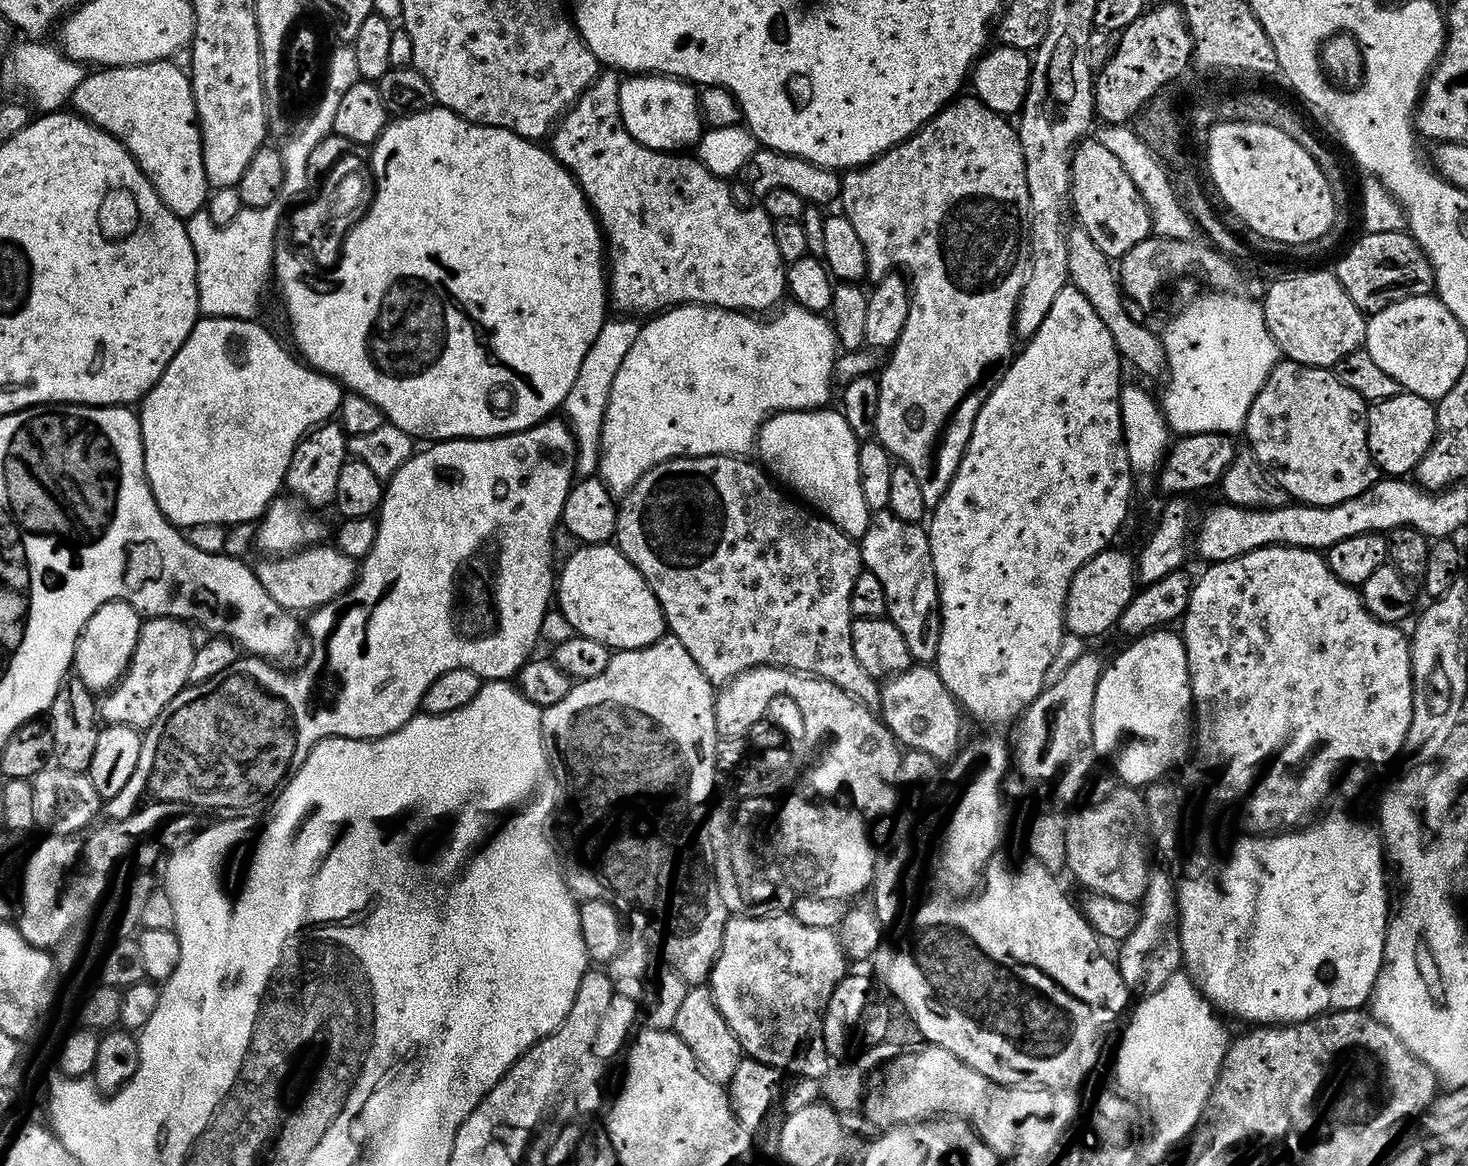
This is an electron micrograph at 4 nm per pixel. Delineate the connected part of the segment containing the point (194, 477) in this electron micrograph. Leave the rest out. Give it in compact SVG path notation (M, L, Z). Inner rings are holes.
M204 316L197 320L196 325L190 330L186 342L182 342L182 346L166 366L160 381L144 395L143 400L139 401L138 415L140 437L144 447L144 473L162 514L170 523L181 529L187 530L199 524L233 526L232 524L248 524L251 520L252 523L259 521L269 504L277 499L279 492L276 491L284 488L284 475L290 466L290 458L294 454L298 442L313 428L318 427L319 424L329 423L339 413L340 400L345 393L342 385L332 377L317 372L315 368L309 368L291 351L288 353L262 325L256 323L255 319L239 320L225 316Z

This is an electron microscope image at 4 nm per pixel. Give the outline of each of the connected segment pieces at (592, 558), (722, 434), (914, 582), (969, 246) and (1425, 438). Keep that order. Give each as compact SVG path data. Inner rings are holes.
M615 543L589 544L577 548L580 549L565 562L564 569L561 572L559 569L558 583L554 588L555 599L560 599L560 612L575 635L594 639L611 650L645 648L665 635L664 611L660 609L658 598L654 598L642 574L638 574L638 570L623 556Z
M792 302L789 308L781 307L780 316L773 320L757 318L743 310L730 308L713 308L710 304L677 304L649 319L634 338L634 346L630 346L626 358L622 358L622 367L614 374L614 386L610 390L610 402L606 410L606 418L600 435L600 463L598 465L599 479L614 494L623 494L654 466L672 460L676 456L739 456L743 457L753 451L756 443L756 433L761 424L774 412L802 412L809 408L818 408L829 403L828 391L834 388L832 367L838 363L838 345L836 334L831 323L821 313L812 312L802 305Z
M887 510L877 512L869 519L866 534L858 543L863 567L876 575L886 593L887 619L898 626L913 661L931 665L936 659L940 637L940 595L936 590L934 562L925 525L902 522L902 518Z
M956 98L945 104L914 135L908 136L900 144L895 144L893 148L886 150L881 156L865 164L863 168L845 171L840 182L838 197L838 204L844 207L841 208L842 215L850 222L850 226L854 226L854 230L858 233L858 242L862 242L864 257L868 260L867 279L877 282L897 268L910 285L909 313L906 314L904 329L901 330L899 338L890 349L892 357L889 358L884 373L879 373L878 376L880 389L878 390L878 418L874 436L888 451L889 456L906 465L910 474L914 474L914 479L918 481L918 491L922 494L922 502L928 510L935 509L946 494L950 482L955 478L960 459L964 456L966 446L970 442L970 434L974 430L978 410L986 402L986 398L992 393L997 383L998 369L1013 355L1012 320L1016 316L1016 303L1024 285L1026 271L1026 220L1023 215L1020 217L1020 208L1022 212L1028 206L1028 183L1026 182L1024 151L1018 139L1017 129L1013 125L1011 128L1005 117L991 112L981 100L960 99Z
M1413 392L1377 400L1368 410L1368 445L1376 467L1388 478L1404 478L1417 466L1436 439L1436 405Z

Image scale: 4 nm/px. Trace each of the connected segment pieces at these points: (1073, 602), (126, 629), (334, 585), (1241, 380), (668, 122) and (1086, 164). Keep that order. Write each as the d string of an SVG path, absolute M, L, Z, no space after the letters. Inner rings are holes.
M1109 546L1103 552L1094 554L1080 569L1070 578L1066 598L1064 599L1064 626L1071 635L1081 638L1088 636L1100 636L1117 627L1122 610L1131 602L1134 593L1137 591L1136 566L1131 555L1127 556L1117 546Z
M111 600L98 606L98 610L94 610L94 614L90 614L76 643L72 668L76 677L93 694L107 692L123 676L125 669L128 668L130 658L134 654L134 646L138 642L141 623L141 613L137 612L136 608L130 606L125 600Z
M309 546L283 556L264 558L260 565L255 565L254 573L262 590L274 598L278 606L287 608L293 614L304 614L313 608L333 603L352 587L358 571L357 561L337 551L334 546L320 547Z
M1215 290L1205 293L1205 296L1194 297L1162 331L1167 380L1169 378L1162 411L1169 429L1180 436L1193 436L1199 432L1239 433L1244 427L1250 402L1278 359L1278 349L1266 326L1264 306L1259 299L1247 300L1244 294Z
M632 74L621 79L618 106L626 130L642 146L659 152L679 153L700 141L702 119L698 92L686 80L663 74Z
M1084 138L1072 149L1070 161L1072 170L1072 190L1070 193L1070 208L1078 219L1079 227L1090 234L1094 246L1102 250L1109 258L1119 258L1138 242L1142 242L1152 232L1152 215L1148 212L1142 194L1134 186L1130 174L1094 138Z

